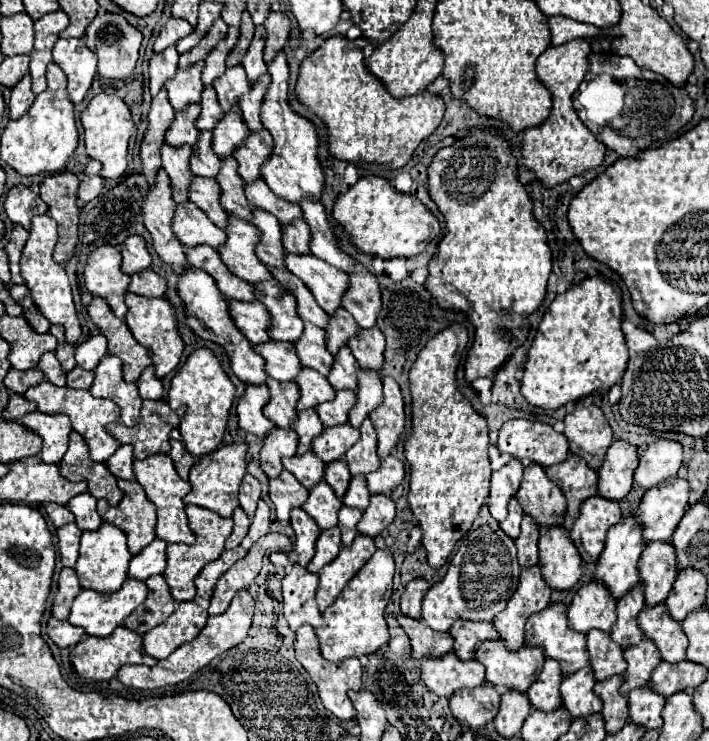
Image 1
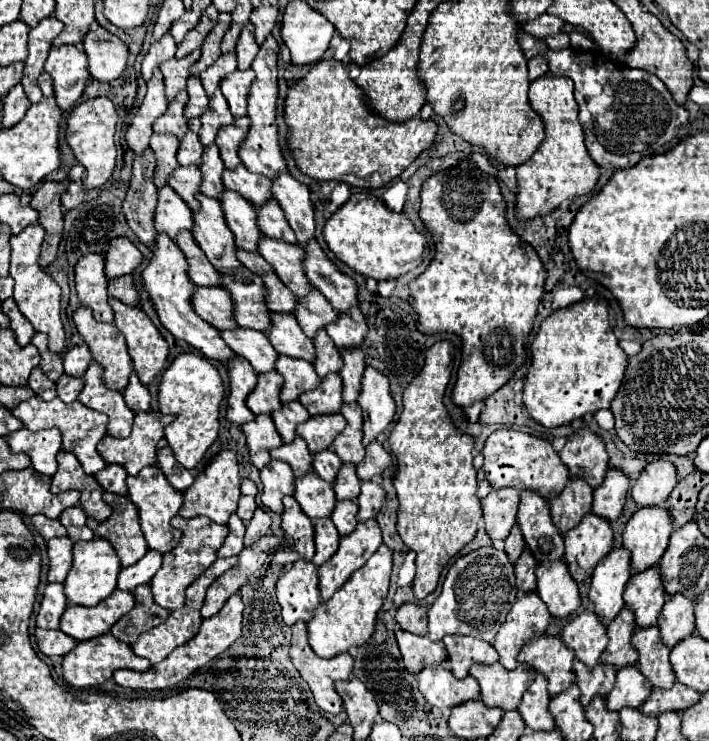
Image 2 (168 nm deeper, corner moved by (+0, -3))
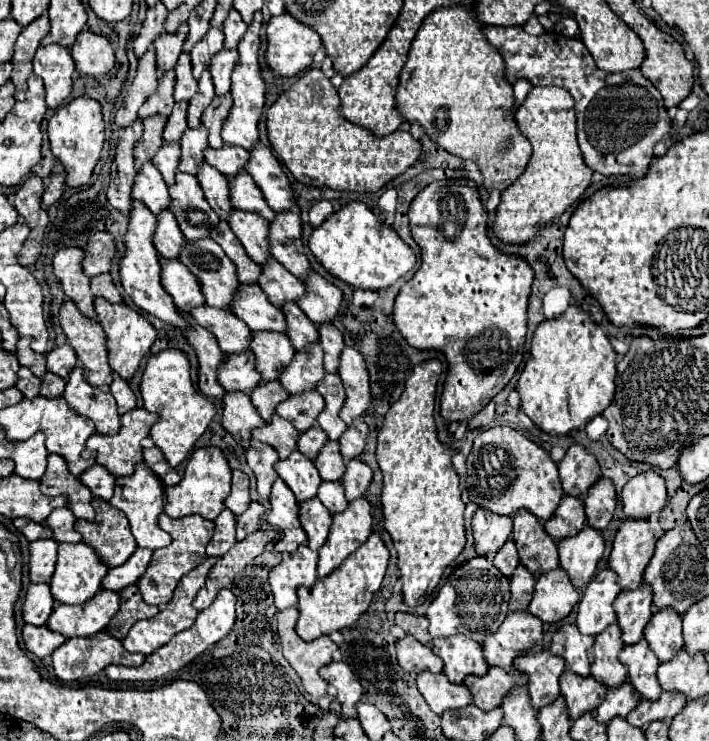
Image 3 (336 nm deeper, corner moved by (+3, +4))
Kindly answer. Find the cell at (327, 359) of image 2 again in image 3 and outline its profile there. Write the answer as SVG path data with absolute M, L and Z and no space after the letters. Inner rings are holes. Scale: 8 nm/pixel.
M286 304L284 314L288 316L288 338L292 340L294 348L300 352L306 352L312 344L320 342L320 334L316 324L304 316L304 312L298 308L298 304Z

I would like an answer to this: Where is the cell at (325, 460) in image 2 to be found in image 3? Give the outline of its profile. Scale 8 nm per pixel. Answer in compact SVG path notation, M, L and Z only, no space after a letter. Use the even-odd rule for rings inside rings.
M310 428L308 432L304 432L300 436L300 444L298 444L298 450L310 458L310 460L316 460L316 456L320 454L322 446L328 442L328 436L324 436L324 430L322 428Z

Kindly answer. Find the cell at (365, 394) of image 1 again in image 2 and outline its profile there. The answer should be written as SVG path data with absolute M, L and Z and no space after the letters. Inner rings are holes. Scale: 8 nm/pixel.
M341 349L339 351L343 357L343 367L339 371L343 379L343 401L353 403L357 401L359 389L361 389L361 375L365 371L365 357L363 351L359 349Z

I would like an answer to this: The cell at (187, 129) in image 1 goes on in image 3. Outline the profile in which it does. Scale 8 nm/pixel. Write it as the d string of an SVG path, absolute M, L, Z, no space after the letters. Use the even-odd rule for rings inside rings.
M168 72L164 80L158 80L158 90L152 94L152 98L148 98L148 102L144 102L144 108L140 108L140 118L144 120L154 114L170 116L174 108L174 98L172 98L174 86L176 86L174 72Z

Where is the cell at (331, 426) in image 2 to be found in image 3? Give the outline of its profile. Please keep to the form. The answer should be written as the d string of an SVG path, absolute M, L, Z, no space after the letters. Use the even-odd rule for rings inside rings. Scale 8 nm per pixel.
M304 392L304 396L290 396L276 408L276 414L292 422L298 432L306 432L316 424L316 418L324 410L324 398L320 392Z

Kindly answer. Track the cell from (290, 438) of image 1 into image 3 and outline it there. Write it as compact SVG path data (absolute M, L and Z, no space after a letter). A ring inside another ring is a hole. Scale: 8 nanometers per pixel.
M228 392L228 396L224 396L222 426L234 436L234 440L242 448L250 448L248 444L252 440L252 430L266 426L266 422L252 406L250 396Z

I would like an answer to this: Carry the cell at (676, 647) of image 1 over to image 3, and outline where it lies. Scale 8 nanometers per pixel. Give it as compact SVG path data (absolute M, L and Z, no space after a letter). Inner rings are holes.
M644 638L632 646L624 646L620 652L620 662L628 666L628 682L632 682L642 698L656 700L662 694L662 686L656 678L660 660L654 656Z

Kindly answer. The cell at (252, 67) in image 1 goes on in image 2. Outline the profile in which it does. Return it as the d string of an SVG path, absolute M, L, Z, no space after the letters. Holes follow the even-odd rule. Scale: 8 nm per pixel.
M247 23L243 29L241 29L241 35L239 35L239 41L237 41L237 47L235 47L235 53L237 53L237 67L239 69L249 69L249 65L253 63L253 55L259 51L259 45L255 43L255 37L253 37L253 27L251 23Z

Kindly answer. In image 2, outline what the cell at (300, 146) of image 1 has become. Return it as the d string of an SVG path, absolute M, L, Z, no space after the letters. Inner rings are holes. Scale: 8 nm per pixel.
M269 35L265 43L261 45L259 53L255 55L255 61L251 63L251 69L255 71L255 81L251 83L251 91L247 95L247 115L249 115L249 131L243 143L239 145L239 157L241 163L253 171L261 173L269 179L273 179L279 173L287 171L285 159L281 155L281 149L277 145L277 125L275 125L275 105L277 105L277 41Z

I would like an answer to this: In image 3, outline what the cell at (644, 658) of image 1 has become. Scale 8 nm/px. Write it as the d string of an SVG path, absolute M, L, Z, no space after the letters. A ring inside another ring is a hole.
M624 682L608 690L606 700L596 710L596 720L608 722L612 716L626 716L638 702L640 702L640 694L636 692L636 688Z

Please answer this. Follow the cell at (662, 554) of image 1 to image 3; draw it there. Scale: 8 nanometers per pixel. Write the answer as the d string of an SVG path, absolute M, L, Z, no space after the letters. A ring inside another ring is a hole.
M642 582L636 590L622 590L614 602L618 626L622 628L624 644L636 644L642 638L642 630L652 618L652 588Z

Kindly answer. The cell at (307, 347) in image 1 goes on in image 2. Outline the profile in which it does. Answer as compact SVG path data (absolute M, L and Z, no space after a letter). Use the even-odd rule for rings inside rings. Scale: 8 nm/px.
M271 311L271 331L267 331L267 339L281 355L305 359L309 363L315 361L313 341L303 335L293 315L279 315Z

